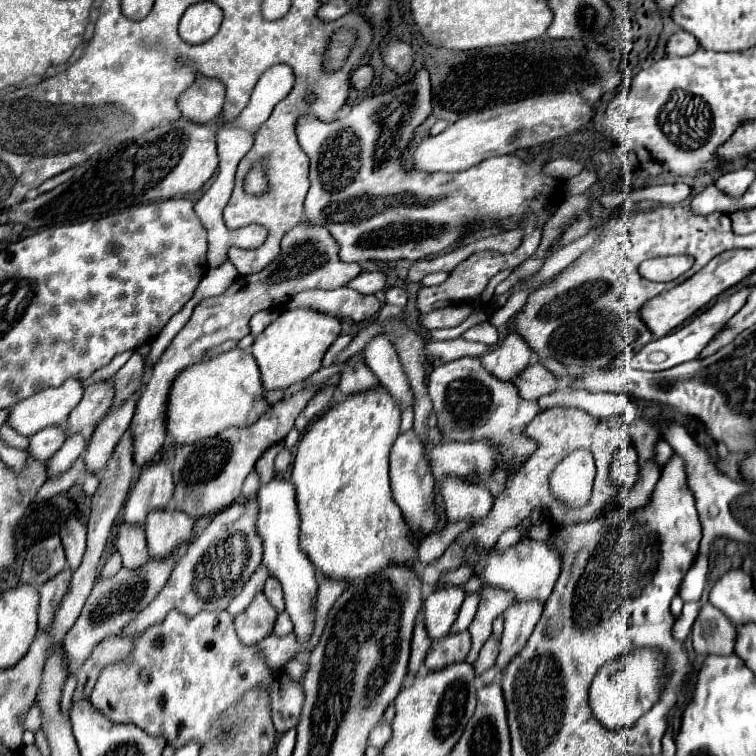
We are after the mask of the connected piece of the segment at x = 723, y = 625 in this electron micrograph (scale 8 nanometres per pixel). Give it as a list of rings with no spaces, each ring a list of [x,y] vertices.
[[[704,604],[692,626],[692,648],[696,654],[732,654],[736,626],[714,606]]]

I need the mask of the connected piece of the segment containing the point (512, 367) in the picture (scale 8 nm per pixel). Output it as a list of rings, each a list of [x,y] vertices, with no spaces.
[[[510,332],[500,348],[482,356],[482,364],[496,378],[510,382],[518,376],[518,372],[522,372],[528,366],[530,352],[532,350],[528,348],[528,342],[520,334]]]

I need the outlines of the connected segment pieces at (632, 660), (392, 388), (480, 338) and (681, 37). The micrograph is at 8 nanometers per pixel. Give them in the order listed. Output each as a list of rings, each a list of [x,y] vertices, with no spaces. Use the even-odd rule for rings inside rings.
[[[638,650],[626,652],[618,660],[600,668],[590,686],[590,708],[598,722],[608,730],[620,730],[624,726],[632,726],[644,712],[648,712],[650,706],[658,700],[658,688],[664,682],[662,664],[662,654],[654,650]],[[644,690],[652,690],[652,696]]]
[[[384,334],[374,336],[366,344],[364,362],[374,372],[378,382],[398,400],[402,408],[412,404],[412,392],[408,388],[406,374],[402,372],[402,366],[392,342]]]
[[[482,322],[482,324],[476,324],[474,328],[466,330],[462,334],[466,340],[472,340],[472,342],[482,342],[482,344],[488,344],[488,346],[494,346],[498,342],[498,330],[490,324],[490,322]]]
[[[676,28],[676,30],[670,34],[668,42],[666,42],[666,54],[688,56],[688,54],[692,54],[696,48],[698,48],[696,38],[694,38],[692,34],[680,30],[680,28]]]

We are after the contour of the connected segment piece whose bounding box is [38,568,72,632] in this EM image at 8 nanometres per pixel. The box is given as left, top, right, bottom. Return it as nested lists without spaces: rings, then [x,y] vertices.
[[[66,568],[60,574],[56,574],[54,578],[50,578],[48,582],[44,582],[40,586],[40,606],[38,606],[38,632],[46,632],[52,626],[56,608],[60,604],[60,600],[64,598],[64,594],[68,592],[72,580],[72,570]]]

